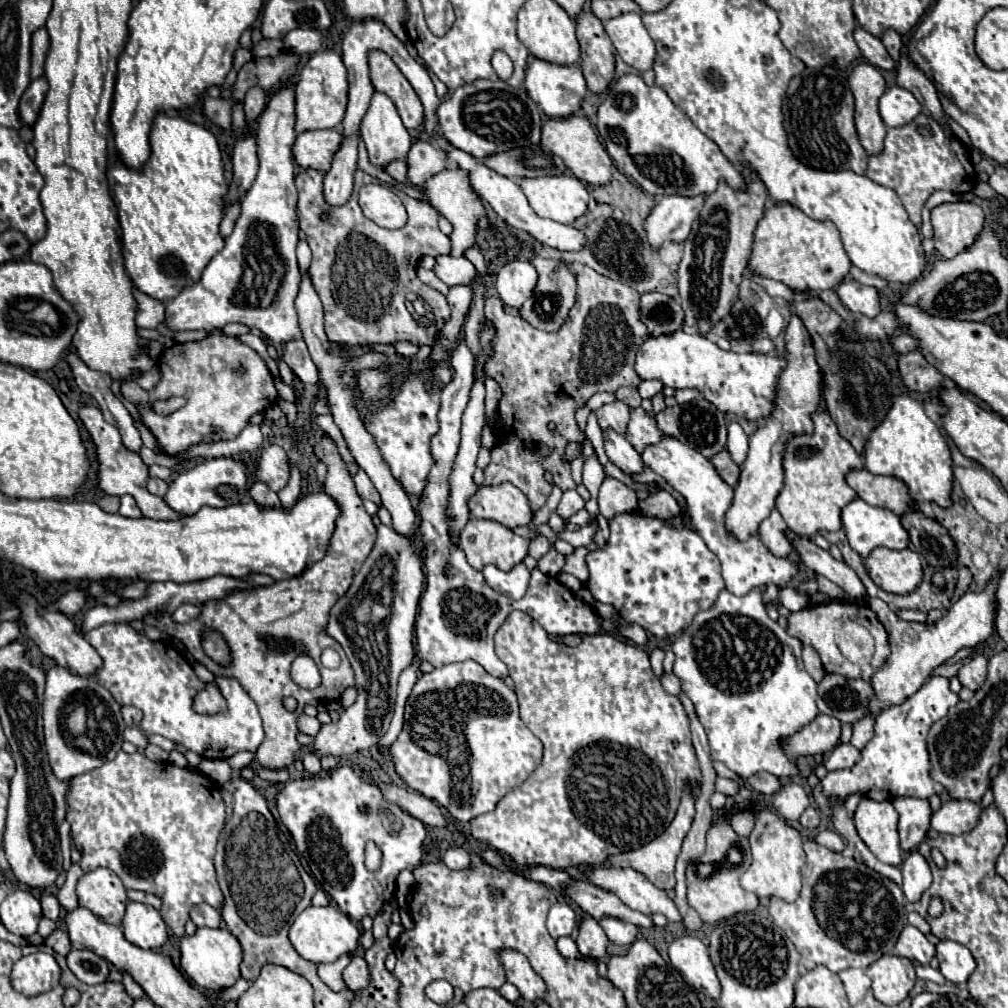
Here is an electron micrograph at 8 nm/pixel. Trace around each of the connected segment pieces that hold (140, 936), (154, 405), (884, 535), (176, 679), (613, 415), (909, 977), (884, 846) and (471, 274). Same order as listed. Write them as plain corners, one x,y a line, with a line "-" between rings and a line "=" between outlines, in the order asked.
129,902
123,916
123,934
131,944
155,950
167,942
167,924
153,906
=
171,396
171,398
167,398
167,400
155,400
155,402
151,402
151,410
157,412
157,414
163,414
163,416
169,416
169,414
177,412
179,408
183,408
185,404
187,404
185,398
181,398
181,396
=
855,498
843,508
841,520
851,548
863,558
877,546
901,550
909,544
909,534
895,512
871,506
861,498
=
103,624
89,630
85,636
103,658
103,668
97,674
99,684
103,684
119,704
131,704
143,710
143,730
139,730
139,726
125,728
125,740
137,748
147,746
145,734
161,734
197,752
201,758
231,758
241,750
257,752
259,744
265,740
259,710
235,678
217,676
217,686
229,702
227,714
199,716
193,712
191,700
197,690
203,688
203,682
175,648
163,642
151,642
145,634
137,634
127,624
=
615,402
615,404
605,404
601,406
599,410
595,410
597,414
597,420
599,420
599,426
603,430
611,428
615,430
617,434
623,434
627,432
627,424
629,424
629,406
621,404
621,402
=
881,956
865,970
865,974
873,982
875,998
887,1006
895,1006
905,1000
917,980
913,962
899,956
=
863,796
855,810
855,826
859,838
881,862
891,866
899,866
903,862
903,850
899,848
897,820
899,814
889,800
877,802
=
437,256
433,272
447,286
471,286
477,272
465,256

